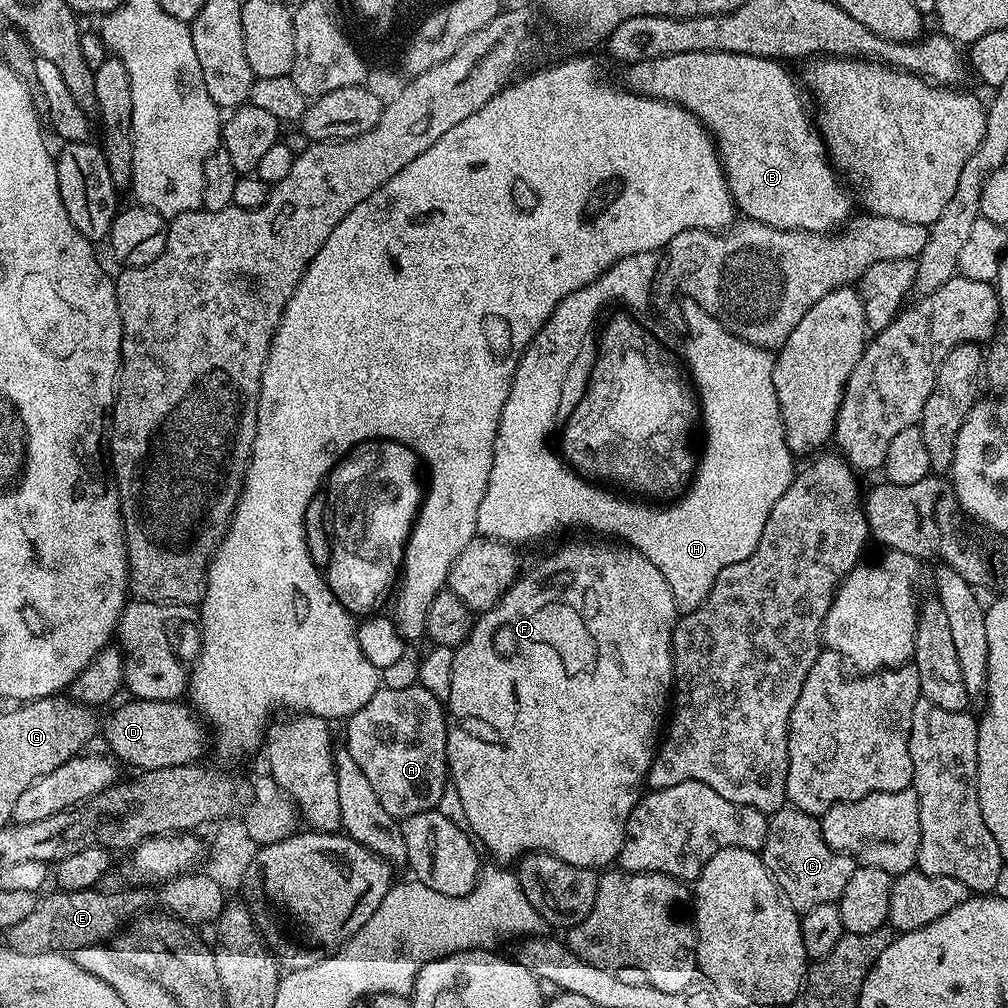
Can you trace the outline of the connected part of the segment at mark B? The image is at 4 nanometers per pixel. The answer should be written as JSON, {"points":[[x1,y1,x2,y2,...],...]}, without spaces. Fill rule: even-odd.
{"points":[[691,52,690,54,670,54,653,60,643,60,637,64,627,65,623,83,633,92,642,96,651,96,653,100,669,100,672,104,678,104,688,113,695,116,708,130,716,145,716,155,719,167,724,173,724,182,728,186,728,194,732,198,733,205,744,211,743,215,750,220,757,220,766,226,774,226,778,230,798,230,799,232,823,232,831,233,839,229,849,219,848,196,844,193,845,185,832,162,828,158,828,152,824,149,824,141,820,139,820,133,816,130,815,123,810,122,810,108,804,105,805,93,801,85,787,72,785,65,778,60,769,60,766,56,751,56,750,54,734,54,733,52]]}

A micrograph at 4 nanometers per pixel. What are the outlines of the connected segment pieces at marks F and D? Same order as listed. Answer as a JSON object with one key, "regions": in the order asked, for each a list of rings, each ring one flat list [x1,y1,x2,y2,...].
{"regions":[[[576,540,573,544,564,544,557,552,552,552,549,556,542,557,529,572,527,569,523,574,516,577,515,582,504,591,504,596,490,611,481,612,475,617,466,642,462,642,453,654,453,677,450,683,449,696,446,699,448,775,450,777,450,786,457,790,458,797,462,800,462,807,466,810,466,818,469,819,471,835,481,845,484,843,488,847,489,854,493,856,489,857,493,861,508,862,504,860,512,860,511,862,516,862,519,861,525,852,549,852,551,856,562,858,562,862,570,862,574,866,582,866,583,868,591,868,593,870,607,869,611,865,608,863,611,860,613,863,619,857,622,850,622,842,624,841,626,822,630,818,634,806,640,801,641,795,645,791,648,771,652,765,652,759,656,757,658,741,662,736,662,721,665,719,666,709,670,704,670,693,674,688,674,681,672,679,672,631,676,628,678,609,676,599,666,582,666,578,662,578,662,570,658,570,658,566,654,566,654,562,650,562,650,558,642,555,637,548,625,546,620,542,608,543,612,544,591,544,588,540]],[[135,698,129,701,129,704,114,709,112,717,102,724,102,740,104,736,108,743,107,751,121,765,129,764,135,770,149,772,166,766,194,764,201,759,199,756,203,754,207,740,209,743,210,732,205,721,187,703]]]}

